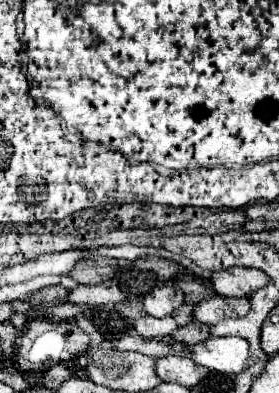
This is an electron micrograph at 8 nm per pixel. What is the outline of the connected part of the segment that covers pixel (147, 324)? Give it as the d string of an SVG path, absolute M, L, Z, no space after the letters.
M144 316L140 320L134 322L134 330L146 338L146 340L152 340L152 338L166 338L170 336L174 330L178 330L178 324L176 320L170 316L170 318L152 318L152 316Z

